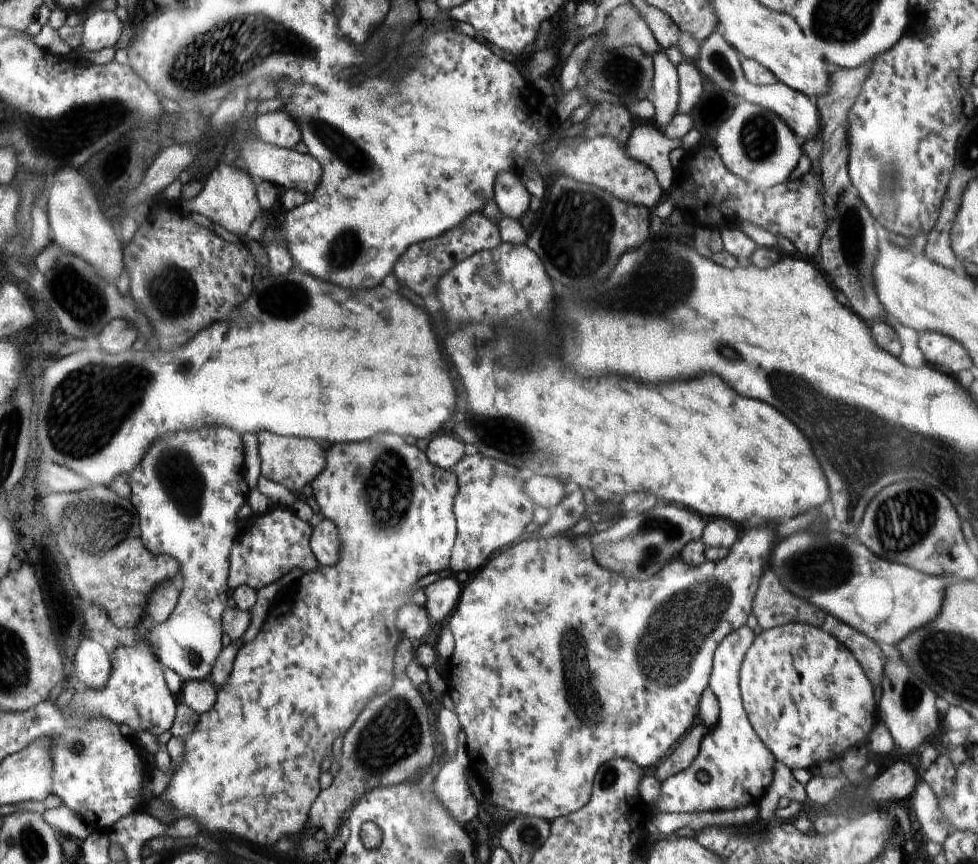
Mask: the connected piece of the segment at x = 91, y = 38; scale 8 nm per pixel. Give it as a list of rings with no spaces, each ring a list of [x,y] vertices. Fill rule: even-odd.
[[[115,8],[94,12],[85,22],[84,47],[90,52],[98,52],[116,46],[122,38],[122,26]]]

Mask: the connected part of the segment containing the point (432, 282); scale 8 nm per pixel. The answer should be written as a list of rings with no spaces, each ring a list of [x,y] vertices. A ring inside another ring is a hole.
[[[472,212],[472,214],[468,214],[462,224],[448,230],[440,237],[408,246],[406,252],[400,254],[400,259],[394,266],[396,268],[396,278],[402,286],[410,288],[418,296],[432,294],[436,284],[438,284],[438,278],[442,274],[446,274],[450,268],[454,269],[456,265],[466,261],[473,254],[500,246],[501,242],[498,225],[491,219],[486,218],[483,212]]]

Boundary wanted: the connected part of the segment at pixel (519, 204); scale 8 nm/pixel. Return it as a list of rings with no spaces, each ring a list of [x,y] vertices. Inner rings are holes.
[[[504,174],[504,178],[496,176],[495,200],[500,212],[506,218],[521,221],[530,206],[530,193],[520,179],[514,174]]]

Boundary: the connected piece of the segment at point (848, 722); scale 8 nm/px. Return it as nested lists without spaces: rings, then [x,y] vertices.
[[[784,624],[755,636],[756,646],[743,658],[744,674],[739,674],[739,686],[744,686],[743,706],[752,714],[752,726],[760,730],[760,738],[768,742],[768,750],[788,768],[812,770],[824,760],[842,757],[850,748],[867,745],[868,734],[876,724],[876,700],[871,679],[856,655],[836,640],[832,634],[808,624]]]

